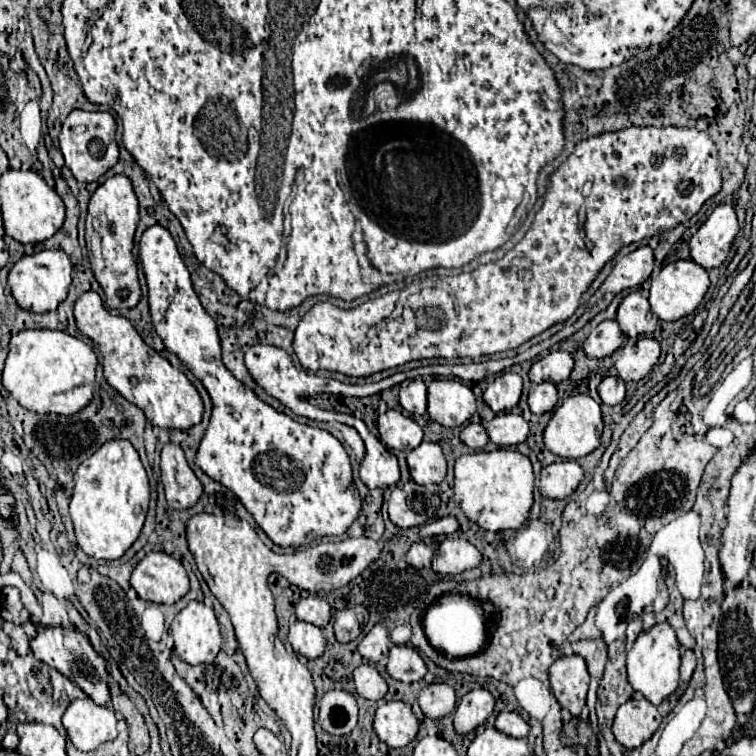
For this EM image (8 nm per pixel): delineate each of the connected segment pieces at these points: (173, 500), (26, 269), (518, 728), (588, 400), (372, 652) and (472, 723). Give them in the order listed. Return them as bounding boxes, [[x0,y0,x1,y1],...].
[[160,443,202,509],[8,249,72,313],[496,711,530,739],[544,395,602,459],[358,625,390,663],[454,687,496,735]]

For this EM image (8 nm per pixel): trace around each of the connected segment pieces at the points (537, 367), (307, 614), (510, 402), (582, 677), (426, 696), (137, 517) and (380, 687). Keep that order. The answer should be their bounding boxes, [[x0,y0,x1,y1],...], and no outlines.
[[528,351,574,385],[296,595,332,629],[484,371,522,413],[550,655,588,717],[418,683,456,719],[70,439,148,559],[354,663,388,701]]

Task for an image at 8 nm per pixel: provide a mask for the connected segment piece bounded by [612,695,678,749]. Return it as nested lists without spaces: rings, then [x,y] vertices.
[[[670,695],[660,705],[652,705],[648,699],[626,701],[614,717],[612,733],[616,741],[626,749],[640,747],[654,735],[654,731],[660,727],[662,719],[672,711],[676,701],[676,695]]]

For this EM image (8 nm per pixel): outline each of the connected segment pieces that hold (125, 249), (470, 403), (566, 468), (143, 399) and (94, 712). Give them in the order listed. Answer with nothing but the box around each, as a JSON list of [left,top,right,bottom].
[[86,175,140,309],[428,379,476,427],[540,461,584,499],[74,291,204,429],[62,699,118,751]]

